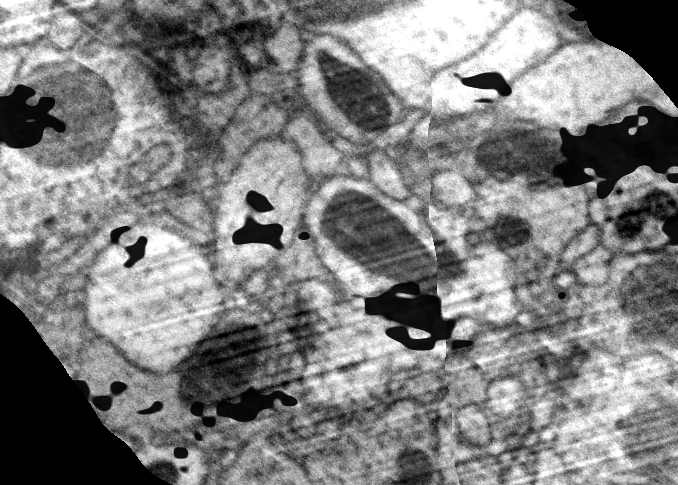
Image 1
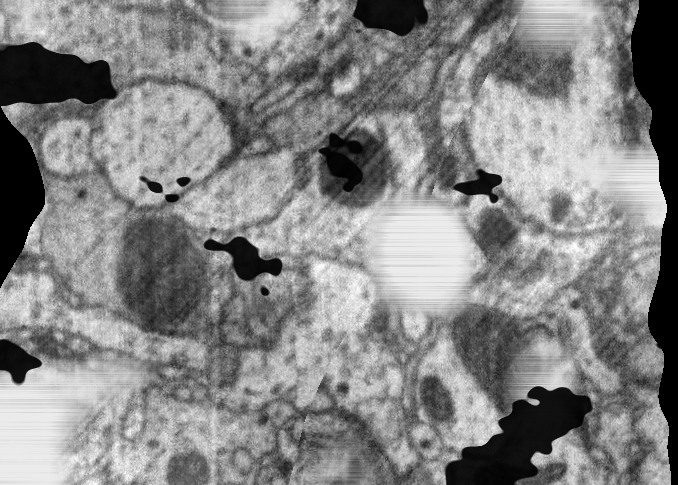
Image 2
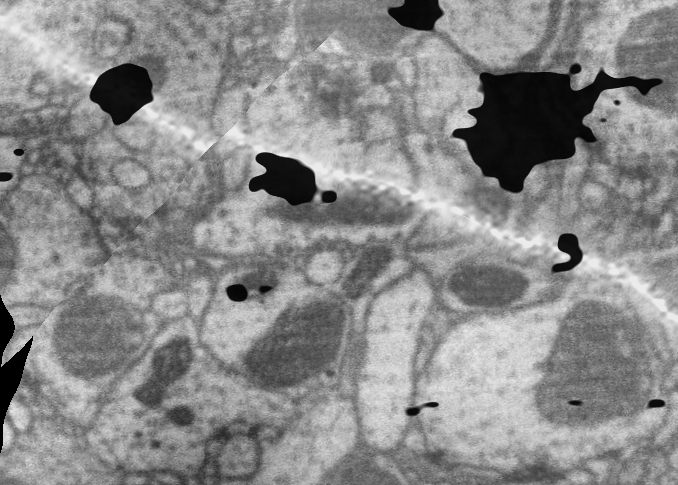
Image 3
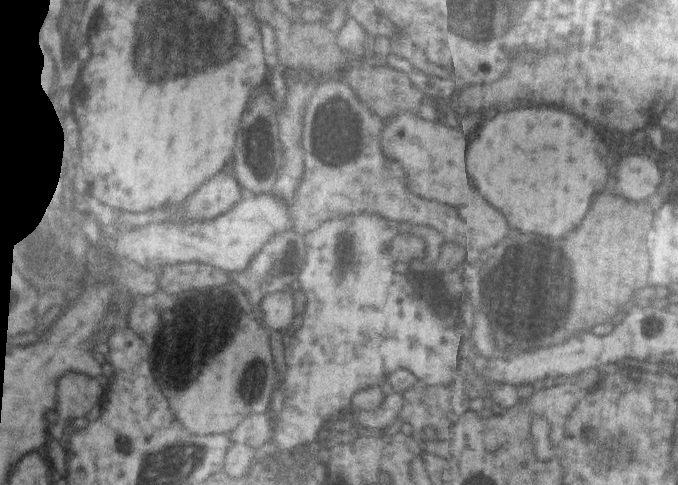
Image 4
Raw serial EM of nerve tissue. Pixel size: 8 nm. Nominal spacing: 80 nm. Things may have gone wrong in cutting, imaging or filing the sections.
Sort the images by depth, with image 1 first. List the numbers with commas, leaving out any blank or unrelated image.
1, 3, 4, 2

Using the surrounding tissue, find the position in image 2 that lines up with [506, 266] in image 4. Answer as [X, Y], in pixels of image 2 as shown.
[180, 245]

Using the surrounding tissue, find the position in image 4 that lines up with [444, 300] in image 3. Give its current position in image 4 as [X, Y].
[246, 189]

